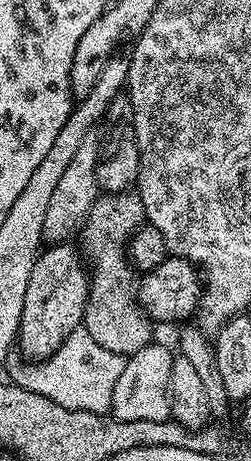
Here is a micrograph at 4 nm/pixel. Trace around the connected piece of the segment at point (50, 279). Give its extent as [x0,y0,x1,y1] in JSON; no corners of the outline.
[17,243,89,362]

